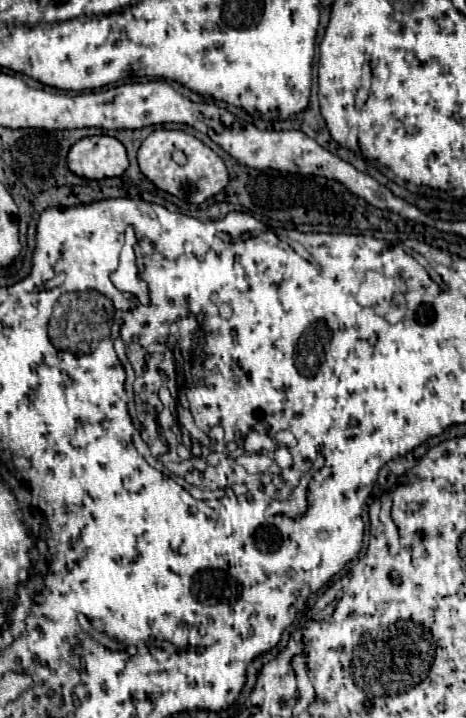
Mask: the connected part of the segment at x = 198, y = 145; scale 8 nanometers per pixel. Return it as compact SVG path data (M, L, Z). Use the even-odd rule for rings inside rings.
M157 128L153 130L141 144L139 152L137 152L137 160L139 160L139 168L141 172L161 190L185 200L185 202L193 202L193 204L201 204L207 198L215 196L217 192L221 192L227 182L229 182L229 174L225 168L225 162L203 142L199 142L195 136L183 132L183 130L165 130L165 128ZM173 150L183 150L187 156L187 164L179 166L173 162Z

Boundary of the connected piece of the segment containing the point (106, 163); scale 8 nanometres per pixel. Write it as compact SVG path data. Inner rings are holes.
M87 136L75 142L67 154L67 166L71 172L83 178L99 180L121 176L127 166L125 146L111 136Z

